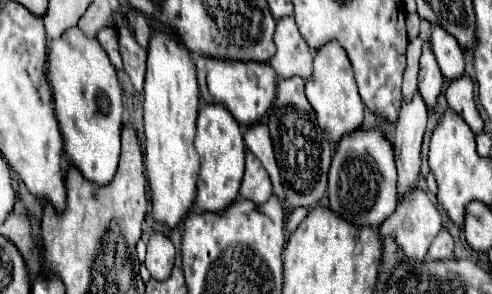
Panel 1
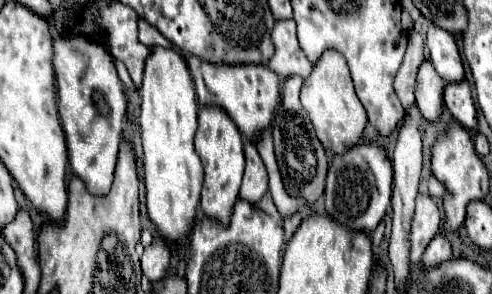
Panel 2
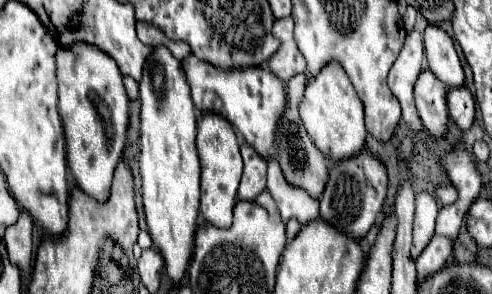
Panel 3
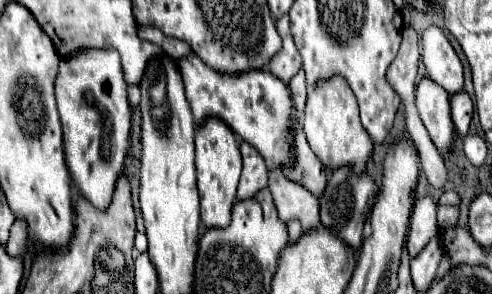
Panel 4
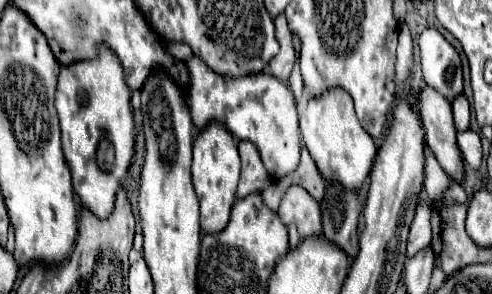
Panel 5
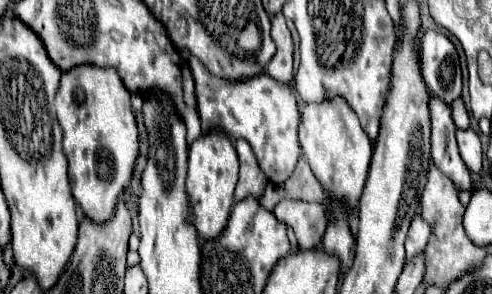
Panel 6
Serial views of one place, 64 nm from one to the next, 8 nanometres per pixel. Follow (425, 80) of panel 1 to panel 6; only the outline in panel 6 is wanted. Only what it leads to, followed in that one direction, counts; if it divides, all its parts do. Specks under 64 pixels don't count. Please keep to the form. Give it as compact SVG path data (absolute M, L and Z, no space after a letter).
M432 96L432 162L454 182L458 190L472 190L470 170L466 168L454 138L456 126L450 116L450 106Z

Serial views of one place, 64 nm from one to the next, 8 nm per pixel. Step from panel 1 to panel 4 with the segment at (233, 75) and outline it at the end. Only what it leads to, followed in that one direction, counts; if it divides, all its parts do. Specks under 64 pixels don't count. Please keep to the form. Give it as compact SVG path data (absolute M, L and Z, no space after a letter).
M194 52L178 60L178 66L196 126L200 126L210 116L220 118L232 128L234 134L238 134L244 142L252 144L262 154L268 170L292 168L292 164L296 162L296 150L292 148L294 102L288 84L276 80L276 76L272 76L266 70L248 70L238 76L216 72L208 68Z

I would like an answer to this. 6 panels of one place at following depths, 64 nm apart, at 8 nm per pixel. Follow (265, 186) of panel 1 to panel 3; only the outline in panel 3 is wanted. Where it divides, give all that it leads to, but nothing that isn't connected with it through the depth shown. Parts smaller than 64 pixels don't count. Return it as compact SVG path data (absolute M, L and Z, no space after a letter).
M242 144L240 152L244 158L244 174L238 188L238 198L254 200L266 188L266 160L250 144Z

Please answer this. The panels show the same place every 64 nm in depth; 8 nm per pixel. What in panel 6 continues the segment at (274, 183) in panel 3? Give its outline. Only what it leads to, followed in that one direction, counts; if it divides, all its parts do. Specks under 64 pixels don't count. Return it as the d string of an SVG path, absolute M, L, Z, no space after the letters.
M282 198L274 206L274 216L286 226L292 226L300 250L314 250L322 244L322 236L328 224L322 204Z

